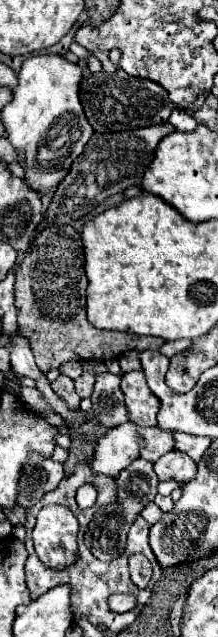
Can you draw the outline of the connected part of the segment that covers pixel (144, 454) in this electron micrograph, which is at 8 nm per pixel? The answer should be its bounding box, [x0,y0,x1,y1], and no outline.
[141,426,175,462]

